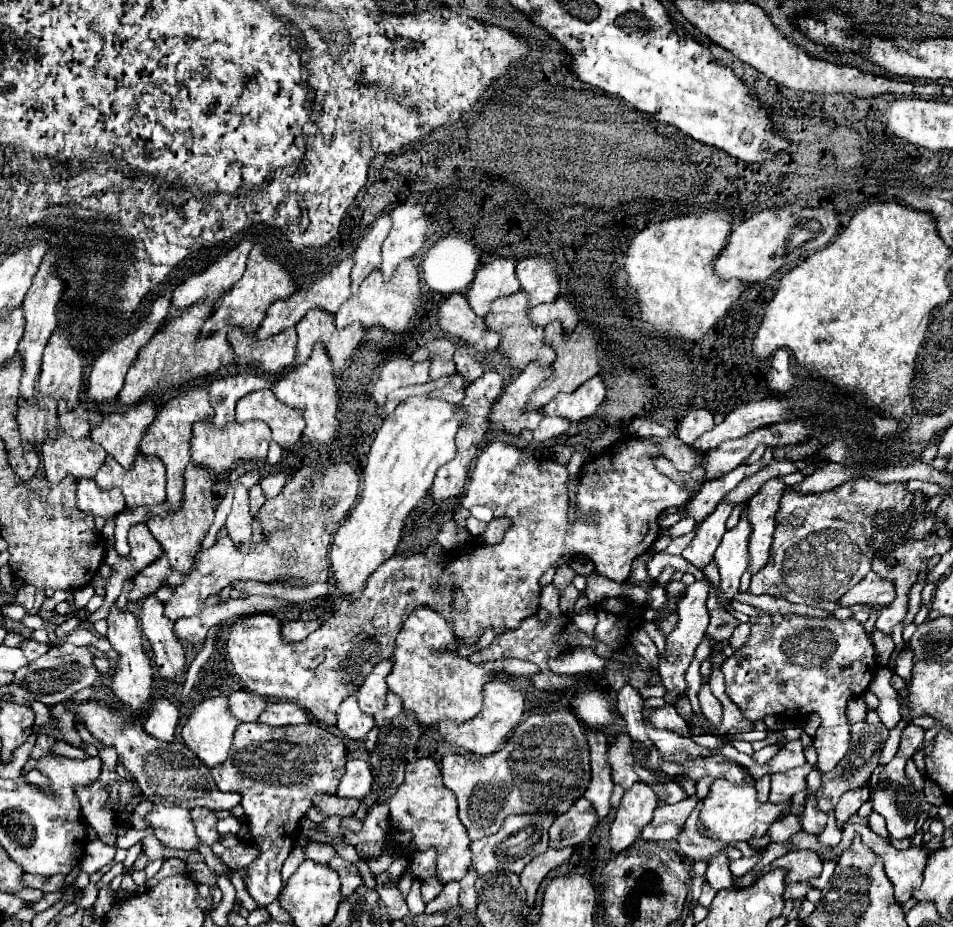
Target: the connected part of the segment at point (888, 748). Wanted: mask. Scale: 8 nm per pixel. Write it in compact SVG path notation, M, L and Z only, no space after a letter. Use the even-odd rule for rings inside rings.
M900 721L898 725L889 732L890 738L888 737L887 741L884 743L879 764L887 765L895 756L901 740L903 728L904 724Z

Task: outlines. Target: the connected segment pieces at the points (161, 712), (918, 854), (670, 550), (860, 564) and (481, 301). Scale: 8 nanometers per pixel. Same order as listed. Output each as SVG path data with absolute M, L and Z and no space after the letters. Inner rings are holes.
M156 700L148 718L144 720L144 730L148 736L172 742L176 734L180 712L170 700Z
M848 824L848 826L842 830L842 840L840 840L840 844L838 844L836 848L832 848L832 852L834 852L834 854L838 854L838 852L842 852L844 848L848 850L848 846L852 846L852 840L854 840L854 836L856 836L856 834L860 836L860 840L864 840L864 844L866 844L868 848L872 848L872 850L874 850L874 852L876 852L882 860L884 860L884 872L886 872L888 880L892 882L892 886L894 886L894 898L896 898L896 902L898 902L898 904L904 904L906 900L910 900L912 892L914 892L916 888L920 888L922 872L924 872L924 866L926 866L928 852L926 852L924 848L896 850L896 848L892 848L892 846L890 846L888 838L880 838L880 836L876 836L870 828L860 826L860 824Z
M696 524L696 528L694 528L690 534L682 534L682 536L678 536L678 538L674 538L664 552L671 555L681 555L684 548L686 548L686 546L692 542L692 538L696 536L696 530L698 530L698 524Z
M850 480L840 488L836 488L836 492L828 492L824 496L798 494L798 492L786 490L780 500L780 510L776 512L776 530L772 536L768 564L758 574L752 576L750 592L778 596L796 604L838 602L852 586L856 586L872 570L872 560L876 556L884 558L886 518L892 518L890 524L898 524L906 514L908 506L912 504L912 498L914 494L906 488L906 482L882 484L876 480ZM824 558L836 558L836 564L834 564L836 572L814 572L814 570L820 570L820 564Z
M500 258L498 262L490 262L476 272L476 278L464 298L478 316L484 316L496 298L518 292L520 284L516 280L514 268L514 258Z

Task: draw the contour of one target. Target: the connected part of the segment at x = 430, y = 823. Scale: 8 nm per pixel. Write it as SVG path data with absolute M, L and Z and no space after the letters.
M418 758L406 766L406 778L398 792L388 798L390 808L390 832L388 840L396 842L398 848L406 852L424 852L428 848L436 848L436 878L442 884L452 880L462 880L468 872L468 864L472 858L470 838L464 824L458 820L456 796L442 784L440 766L432 758Z

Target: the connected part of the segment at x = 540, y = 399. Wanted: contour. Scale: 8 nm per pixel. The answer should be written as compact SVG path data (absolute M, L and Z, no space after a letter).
M552 322L544 328L544 342L556 350L556 360L552 364L554 374L550 378L546 378L532 392L528 406L526 406L528 410L542 408L552 398L556 398L556 394L560 394L560 392L574 392L582 382L590 380L592 376L596 376L600 372L600 364L598 364L598 346L600 344L598 344L598 336L594 334L594 328L590 328L588 324L578 324L570 336L564 336L560 330L562 330L560 322Z

